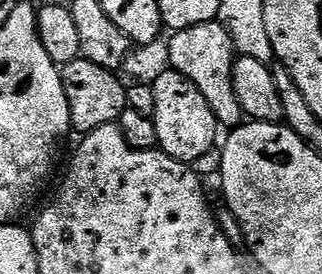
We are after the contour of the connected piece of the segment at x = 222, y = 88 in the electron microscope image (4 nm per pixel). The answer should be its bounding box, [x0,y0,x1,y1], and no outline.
[168,20,246,131]

